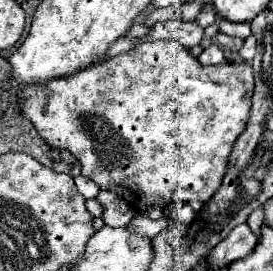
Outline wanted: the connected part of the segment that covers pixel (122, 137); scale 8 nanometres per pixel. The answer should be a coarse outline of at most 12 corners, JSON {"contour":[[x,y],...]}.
{"contour":[[143,42],[21,94],[137,212],[205,204],[253,68]]}

